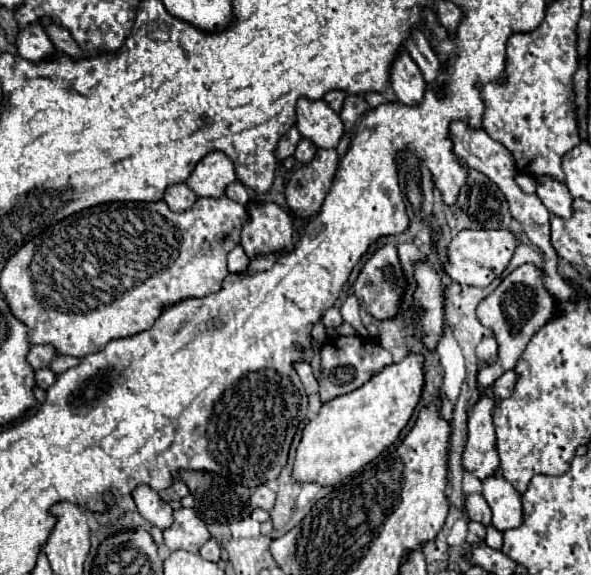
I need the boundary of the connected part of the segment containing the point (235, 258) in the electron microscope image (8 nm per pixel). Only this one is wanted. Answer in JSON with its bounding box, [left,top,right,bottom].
[228,246,250,274]

